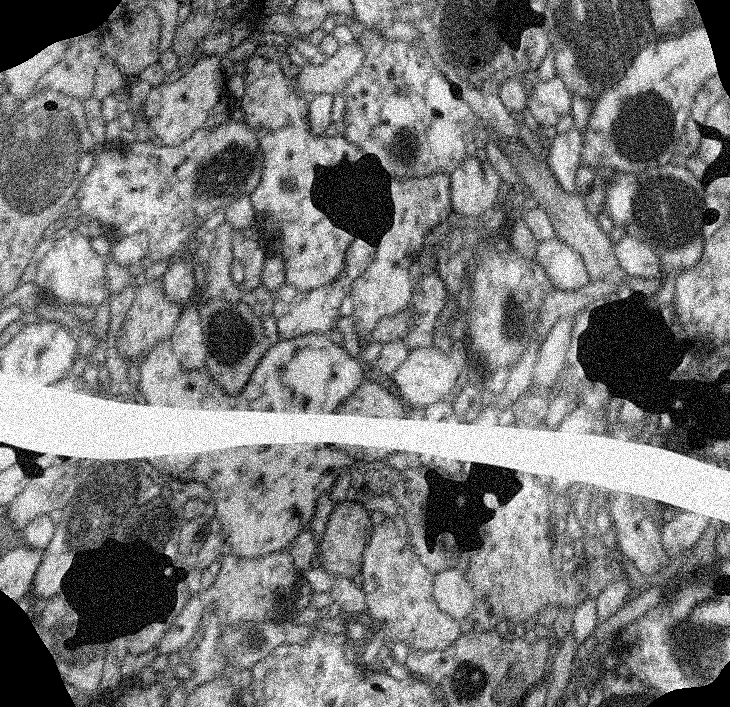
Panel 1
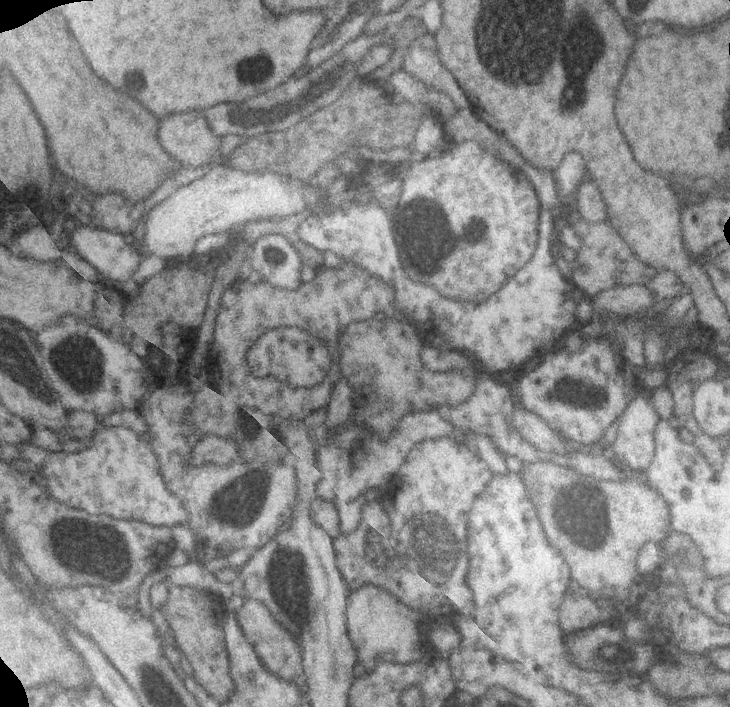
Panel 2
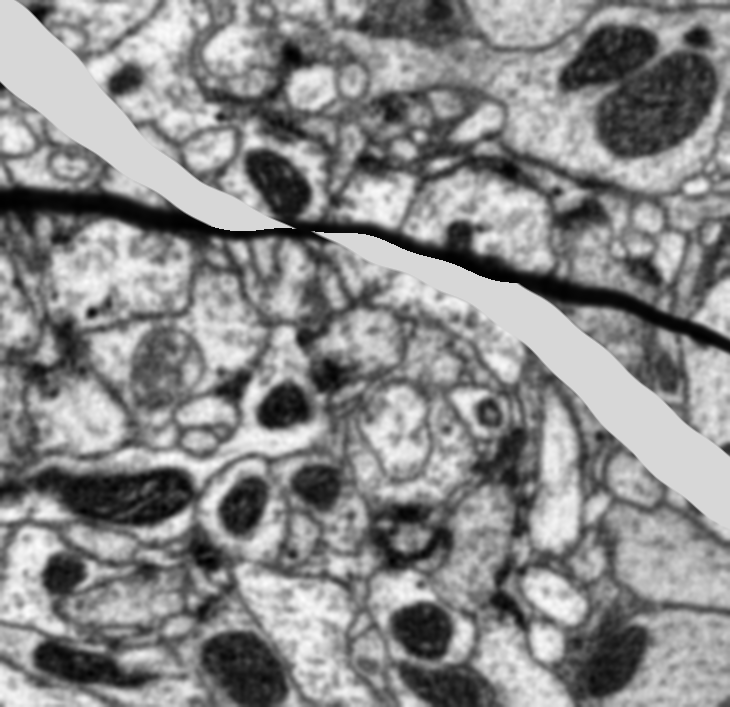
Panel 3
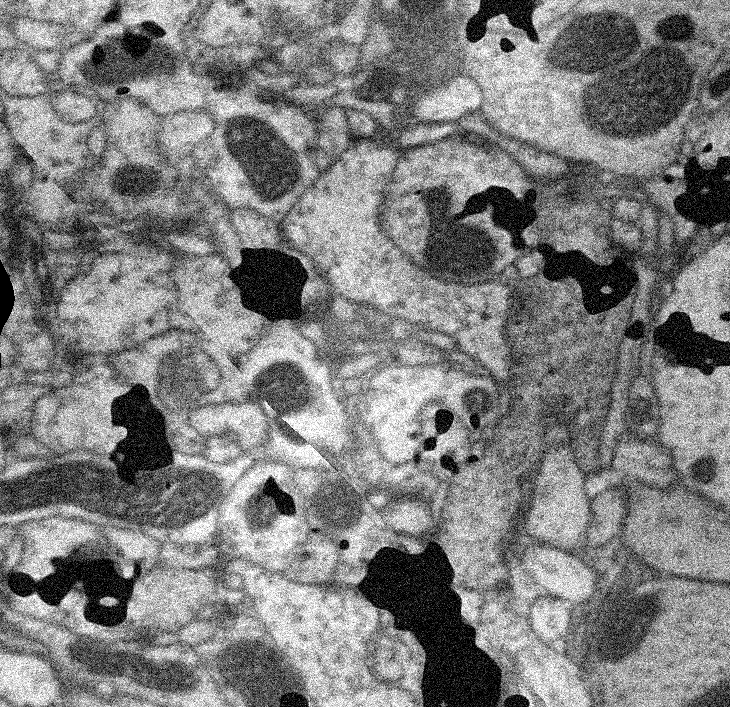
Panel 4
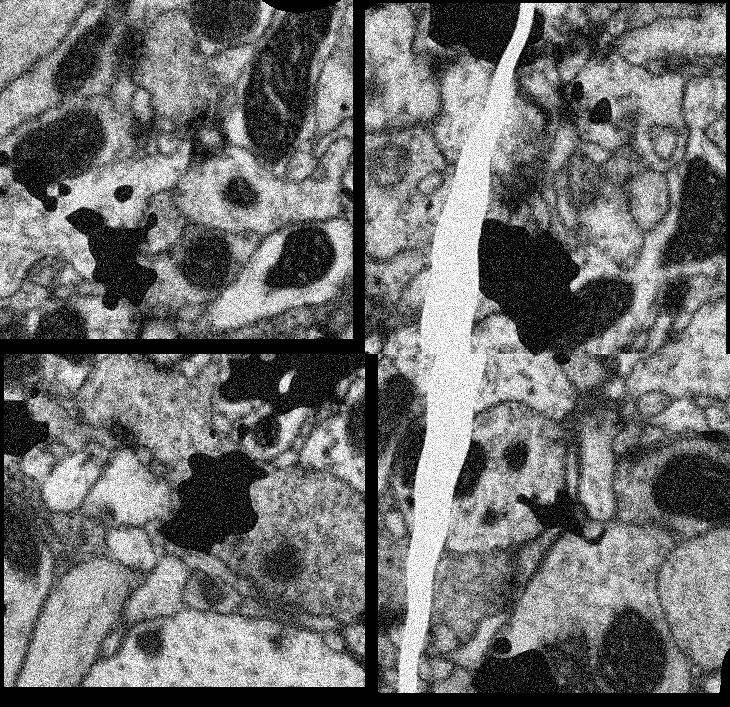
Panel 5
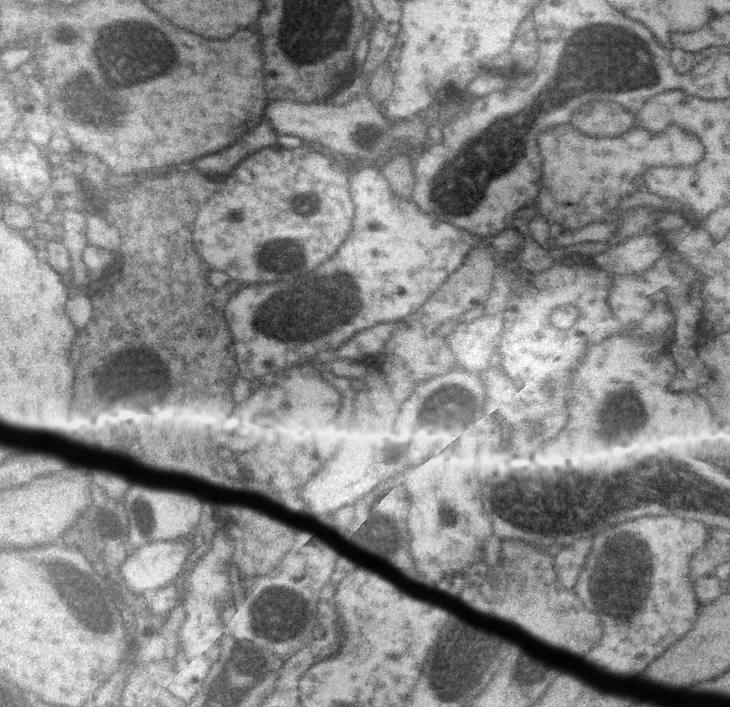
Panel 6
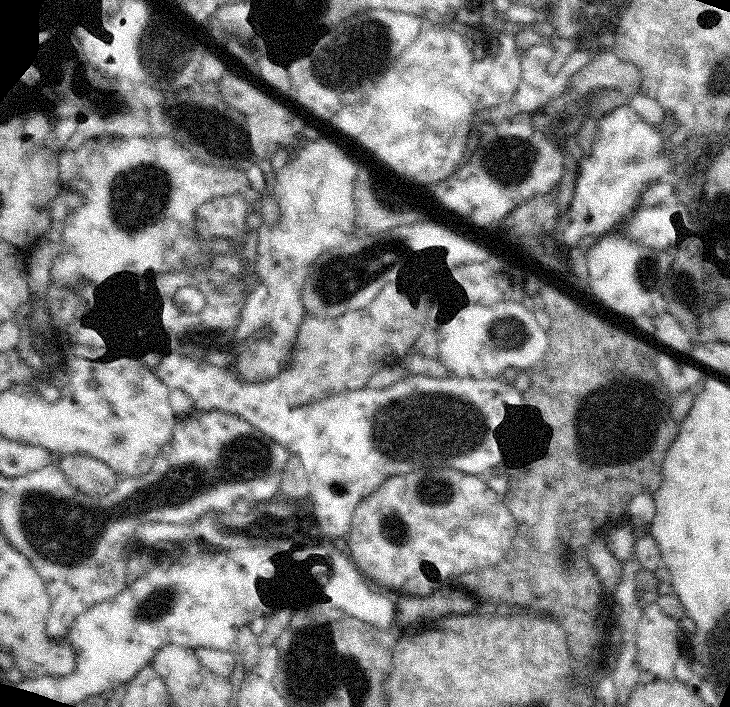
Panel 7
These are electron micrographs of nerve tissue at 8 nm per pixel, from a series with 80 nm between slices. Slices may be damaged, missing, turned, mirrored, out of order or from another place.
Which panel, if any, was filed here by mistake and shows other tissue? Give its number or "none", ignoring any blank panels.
1

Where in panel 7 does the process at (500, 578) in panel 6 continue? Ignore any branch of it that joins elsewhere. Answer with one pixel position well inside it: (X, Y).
(268, 109)

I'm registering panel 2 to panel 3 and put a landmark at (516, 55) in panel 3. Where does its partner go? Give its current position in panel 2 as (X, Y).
(616, 132)

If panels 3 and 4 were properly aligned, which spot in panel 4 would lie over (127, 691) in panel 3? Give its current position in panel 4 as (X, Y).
(153, 689)

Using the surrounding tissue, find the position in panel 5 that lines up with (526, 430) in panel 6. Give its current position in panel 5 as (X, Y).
(335, 159)

